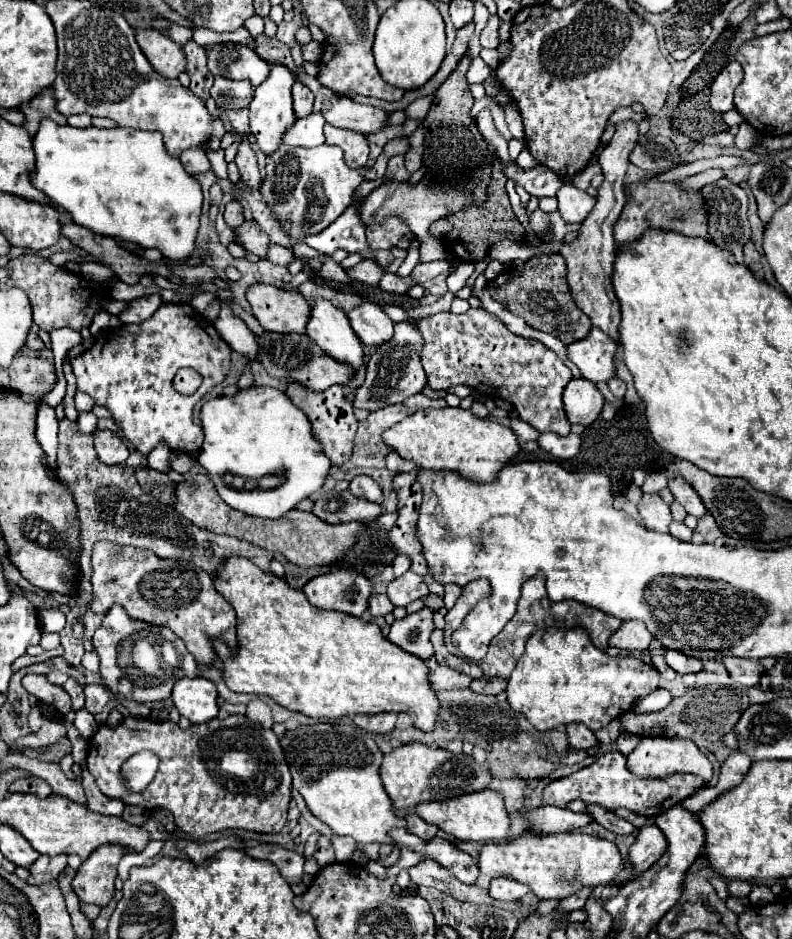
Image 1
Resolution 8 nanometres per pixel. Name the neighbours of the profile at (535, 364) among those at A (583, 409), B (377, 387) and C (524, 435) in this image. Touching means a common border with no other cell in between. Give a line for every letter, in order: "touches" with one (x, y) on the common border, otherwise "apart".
A: touches (562, 402)
B: touches (420, 352)
C: touches (527, 422)

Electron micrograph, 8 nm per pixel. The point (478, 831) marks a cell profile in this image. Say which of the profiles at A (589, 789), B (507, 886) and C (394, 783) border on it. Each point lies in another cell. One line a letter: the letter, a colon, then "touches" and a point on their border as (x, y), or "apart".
A: apart
B: apart
C: touches (450, 798)

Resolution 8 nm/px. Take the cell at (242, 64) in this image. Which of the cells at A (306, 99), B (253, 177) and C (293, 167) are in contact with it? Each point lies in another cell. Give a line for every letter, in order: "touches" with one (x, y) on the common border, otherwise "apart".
A: apart
B: apart
C: apart

